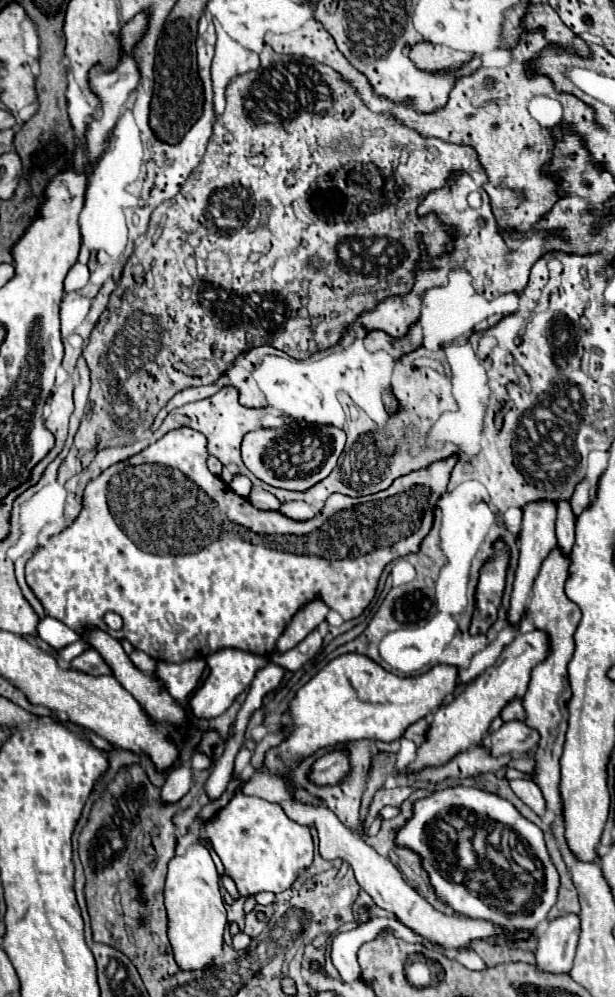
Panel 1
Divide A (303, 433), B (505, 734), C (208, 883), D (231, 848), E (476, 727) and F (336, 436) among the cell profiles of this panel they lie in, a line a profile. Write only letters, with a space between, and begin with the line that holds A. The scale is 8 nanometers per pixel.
A F
B
C
D
E

